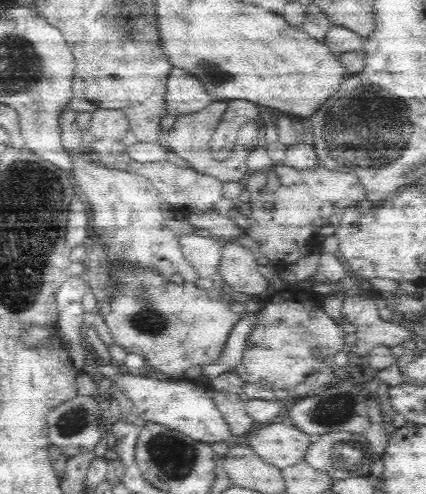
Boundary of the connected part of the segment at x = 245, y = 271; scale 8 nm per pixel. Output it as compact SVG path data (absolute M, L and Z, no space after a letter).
M221 242L217 277L224 280L227 289L243 294L260 294L267 280L258 268L260 265L248 246L240 242Z

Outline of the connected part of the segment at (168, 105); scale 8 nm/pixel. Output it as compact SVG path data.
M172 70L166 82L166 96L164 96L165 113L168 116L186 116L194 114L204 107L210 106L210 98L194 78L188 78L180 70Z

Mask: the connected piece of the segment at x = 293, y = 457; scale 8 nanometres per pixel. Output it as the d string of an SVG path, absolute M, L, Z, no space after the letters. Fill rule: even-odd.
M279 419L258 430L250 430L245 444L256 457L283 469L303 460L310 441L312 438L308 434Z

